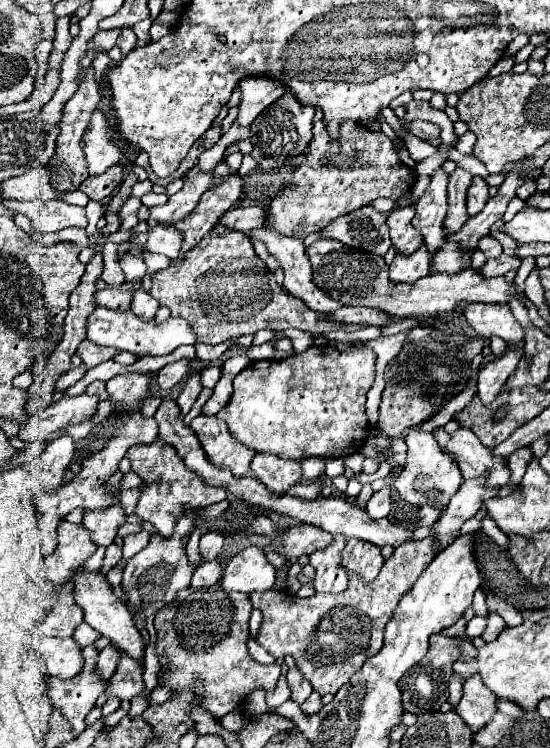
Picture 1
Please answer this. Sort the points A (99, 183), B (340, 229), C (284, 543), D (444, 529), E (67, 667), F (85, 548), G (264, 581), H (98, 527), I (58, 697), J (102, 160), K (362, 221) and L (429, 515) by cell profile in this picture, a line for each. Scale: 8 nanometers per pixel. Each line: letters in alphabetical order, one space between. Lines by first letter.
A
B K
C
D
E
F
G
H
I
J
L

